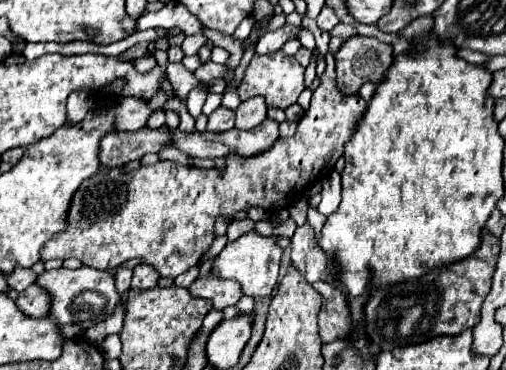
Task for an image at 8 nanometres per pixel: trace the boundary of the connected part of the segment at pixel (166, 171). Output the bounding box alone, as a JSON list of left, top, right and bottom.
[41,55,367,279]

